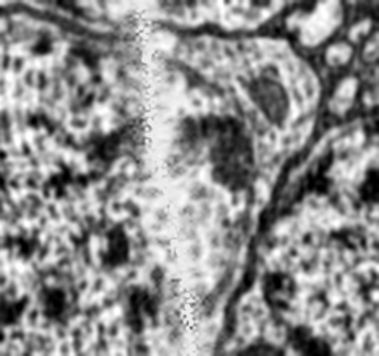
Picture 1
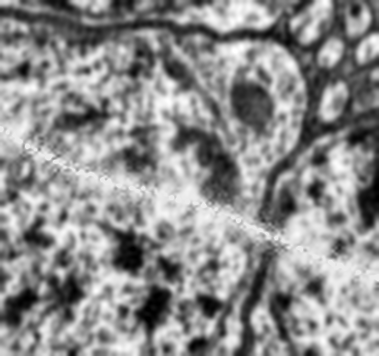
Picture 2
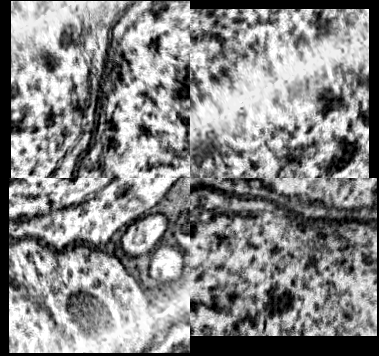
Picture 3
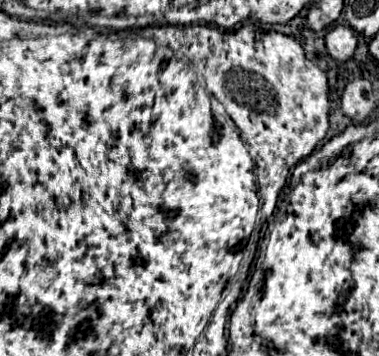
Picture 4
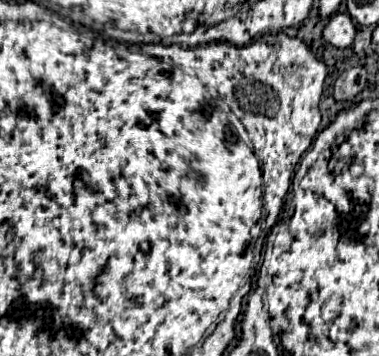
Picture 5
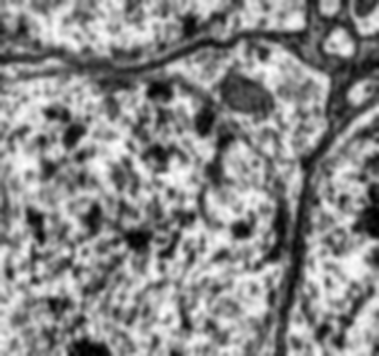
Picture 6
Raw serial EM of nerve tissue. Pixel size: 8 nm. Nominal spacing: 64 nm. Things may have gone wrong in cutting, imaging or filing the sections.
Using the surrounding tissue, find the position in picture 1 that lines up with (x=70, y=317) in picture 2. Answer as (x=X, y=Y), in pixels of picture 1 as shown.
(x=57, y=331)

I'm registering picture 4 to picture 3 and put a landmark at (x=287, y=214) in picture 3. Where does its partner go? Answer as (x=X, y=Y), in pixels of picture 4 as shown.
(x=87, y=32)

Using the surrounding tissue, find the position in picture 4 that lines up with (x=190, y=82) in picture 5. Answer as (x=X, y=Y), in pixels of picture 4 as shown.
(x=182, y=68)

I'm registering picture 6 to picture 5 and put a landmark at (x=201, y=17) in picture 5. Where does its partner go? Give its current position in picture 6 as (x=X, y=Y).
(x=185, y=25)

